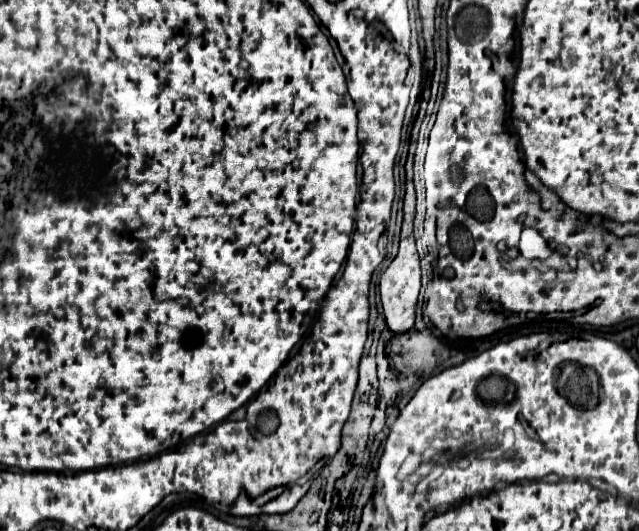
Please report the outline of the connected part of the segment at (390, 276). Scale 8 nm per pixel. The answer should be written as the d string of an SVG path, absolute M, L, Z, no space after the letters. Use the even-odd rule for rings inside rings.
M425 88L421 93L421 99L419 102L420 109L413 121L410 131L408 155L404 166L406 179L404 183L404 217L402 221L402 235L400 235L400 249L398 249L396 259L388 265L388 269L386 269L386 271L382 273L382 277L380 277L380 301L382 301L382 307L384 307L384 317L386 317L386 323L388 323L388 327L390 327L394 333L404 333L404 331L408 331L408 329L412 329L414 327L414 309L416 309L416 301L418 301L418 293L420 293L421 288L422 274L420 259L416 249L415 238L414 235L412 235L412 221L414 221L416 212L416 193L413 183L413 166L420 126L423 118L425 117L429 99L430 91L428 88Z

